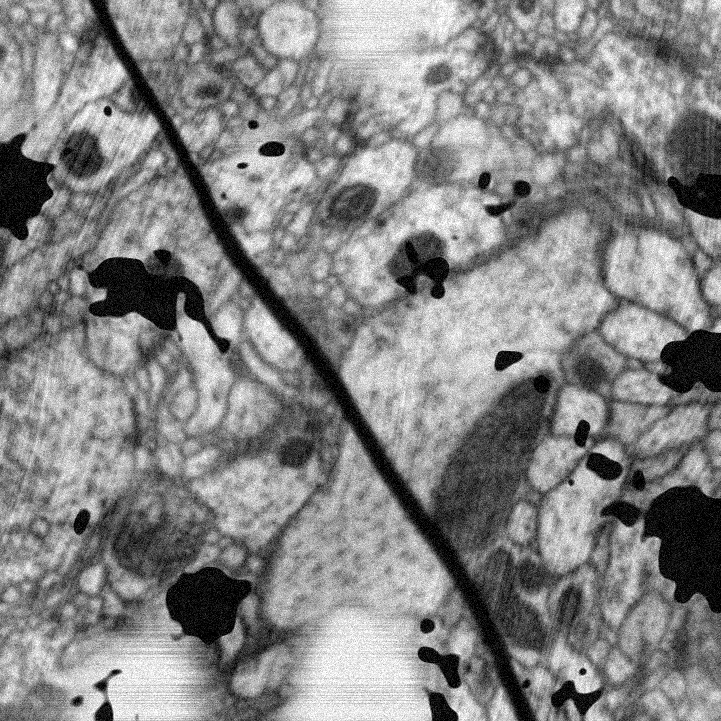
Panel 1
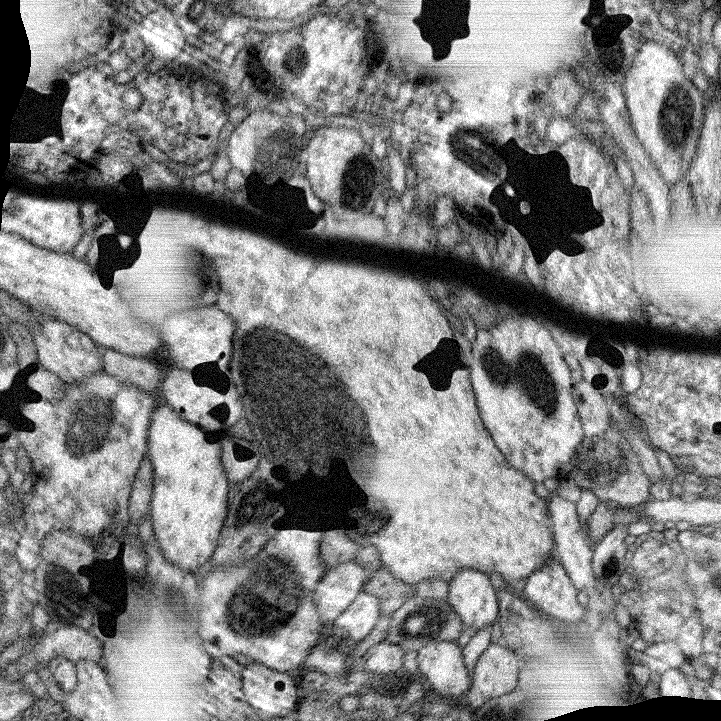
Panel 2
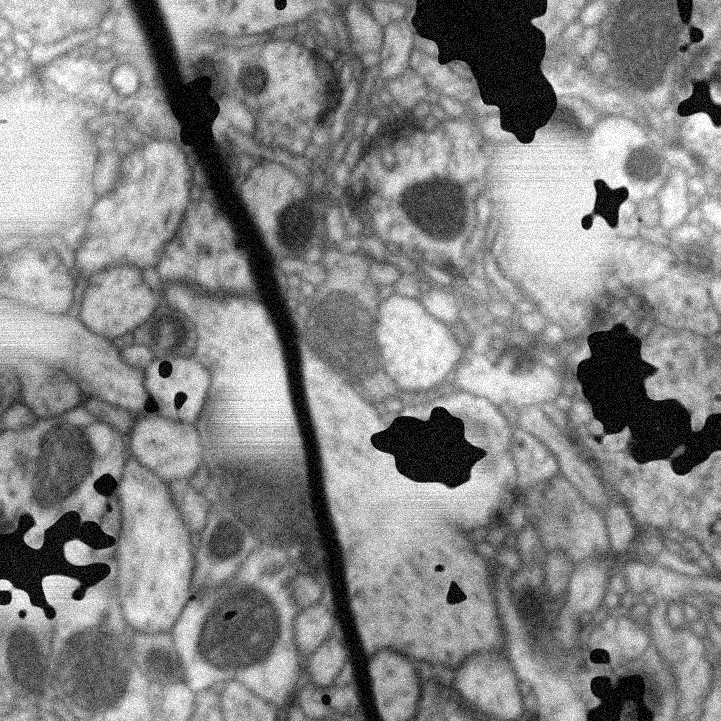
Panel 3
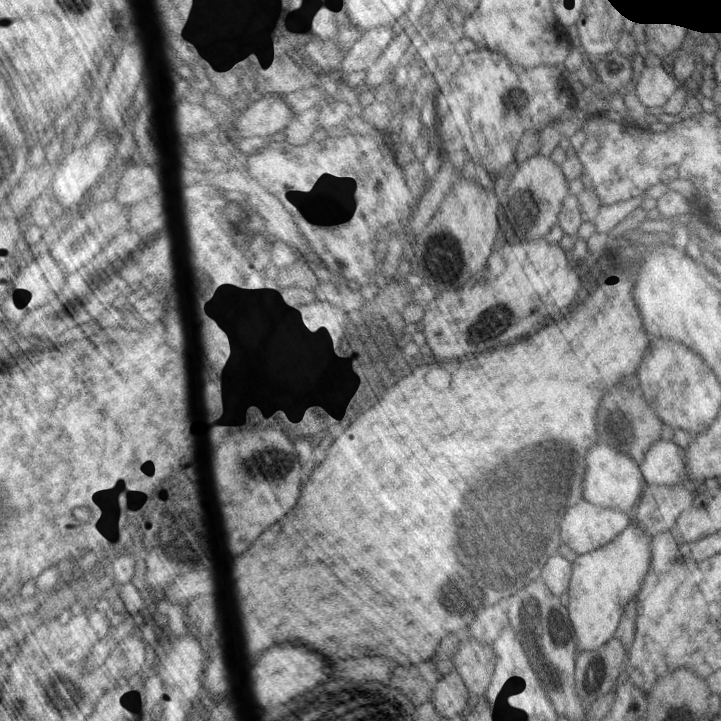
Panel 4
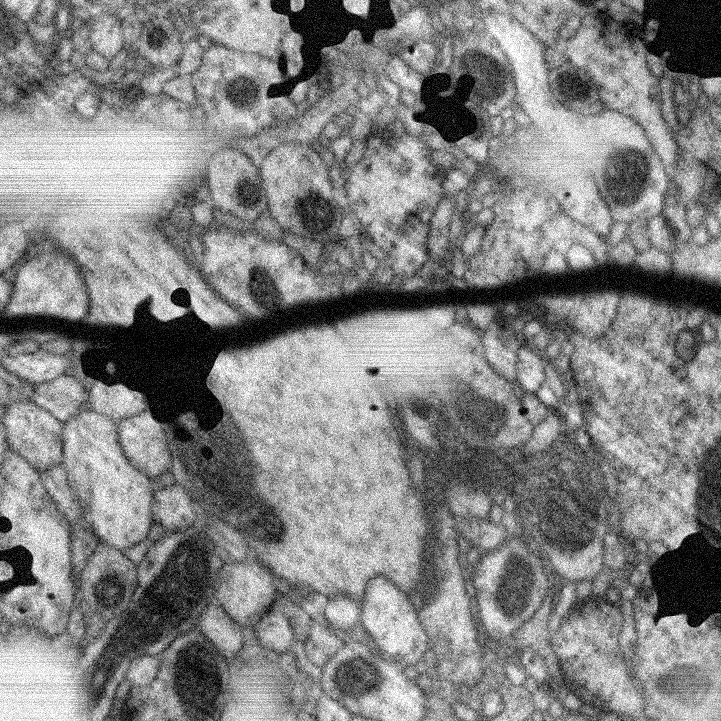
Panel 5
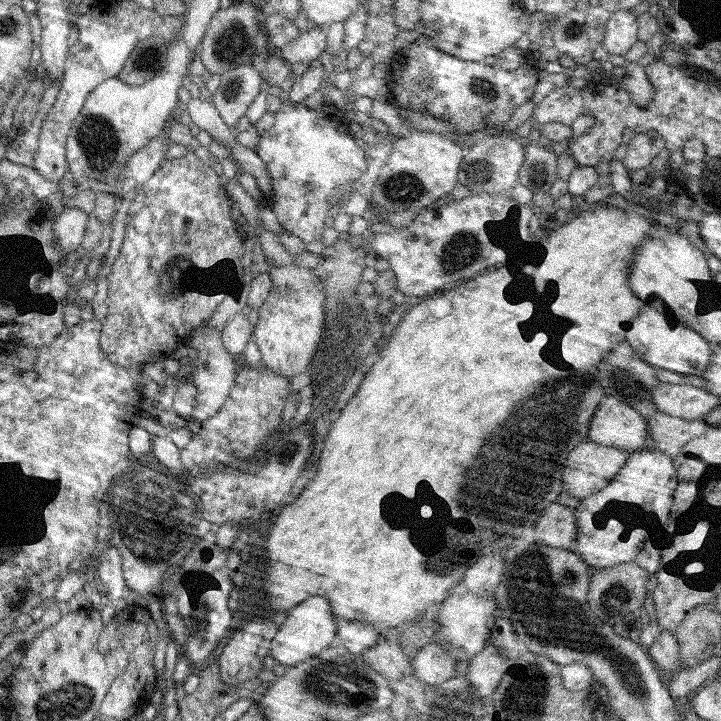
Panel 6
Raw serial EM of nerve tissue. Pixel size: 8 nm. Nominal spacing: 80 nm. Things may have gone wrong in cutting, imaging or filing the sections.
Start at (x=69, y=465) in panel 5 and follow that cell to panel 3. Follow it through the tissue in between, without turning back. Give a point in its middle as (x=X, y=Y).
(x=155, y=575)

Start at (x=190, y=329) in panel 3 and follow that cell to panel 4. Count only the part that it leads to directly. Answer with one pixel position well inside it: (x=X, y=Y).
(x=627, y=424)

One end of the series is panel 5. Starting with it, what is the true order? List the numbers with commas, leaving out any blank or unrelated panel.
5, 6, 1, 4, 2, 3

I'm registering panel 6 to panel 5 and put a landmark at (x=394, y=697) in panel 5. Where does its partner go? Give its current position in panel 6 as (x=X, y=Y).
(x=303, y=696)

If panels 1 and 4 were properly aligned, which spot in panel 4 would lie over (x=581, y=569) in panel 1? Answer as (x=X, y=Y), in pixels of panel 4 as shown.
(x=610, y=639)

